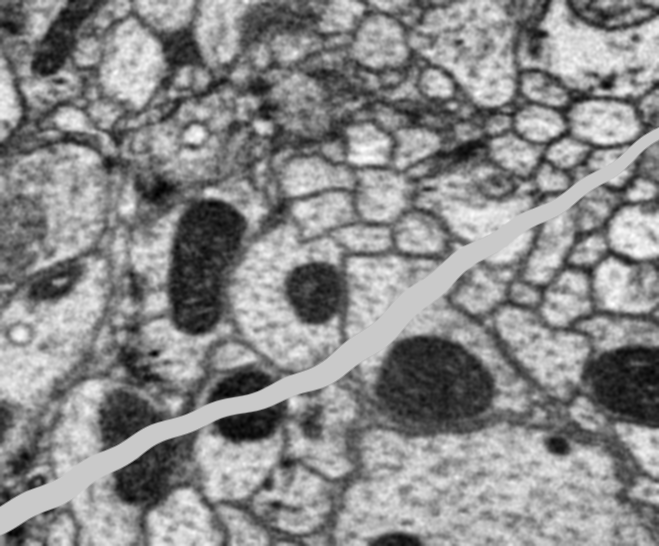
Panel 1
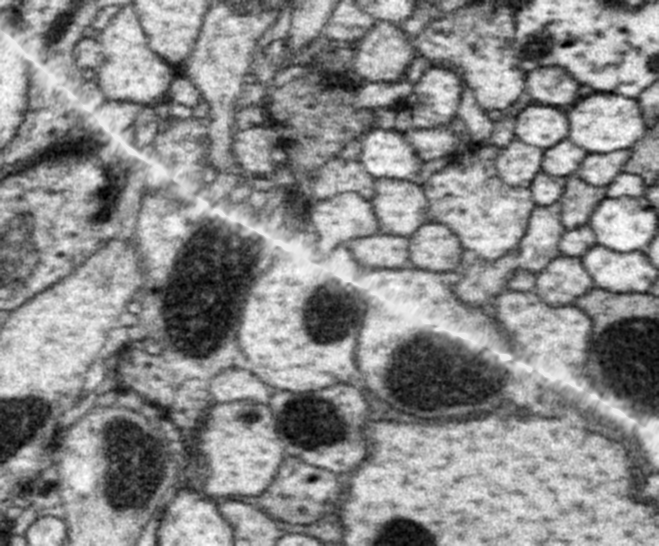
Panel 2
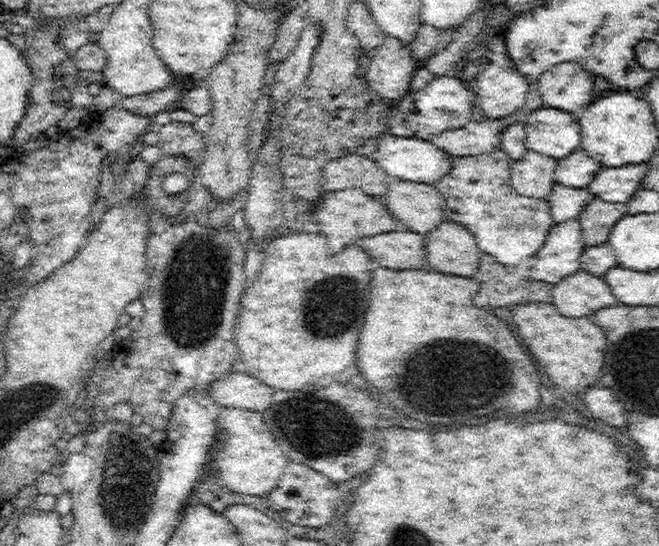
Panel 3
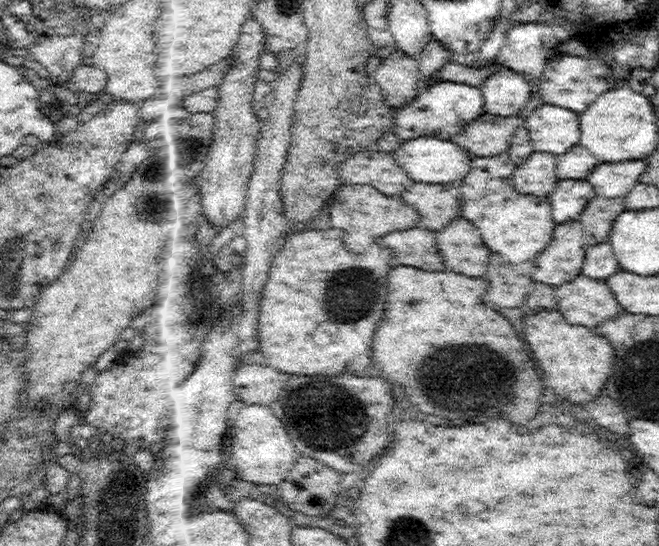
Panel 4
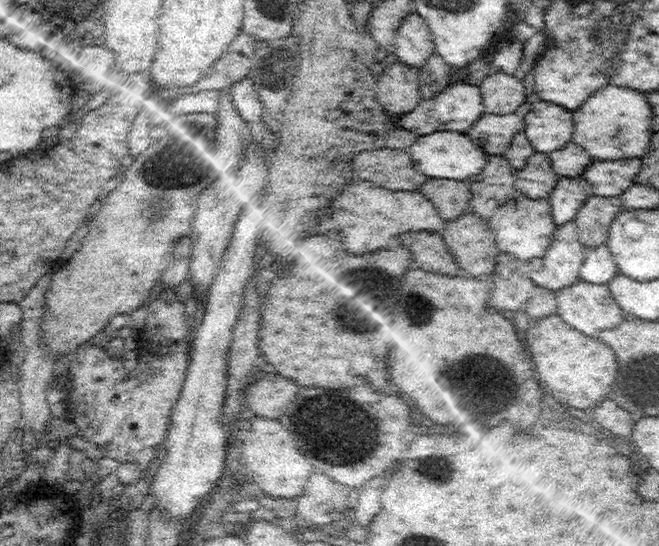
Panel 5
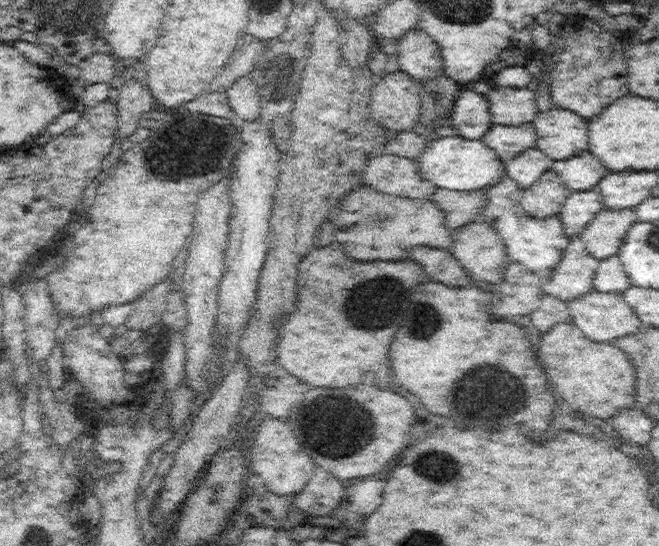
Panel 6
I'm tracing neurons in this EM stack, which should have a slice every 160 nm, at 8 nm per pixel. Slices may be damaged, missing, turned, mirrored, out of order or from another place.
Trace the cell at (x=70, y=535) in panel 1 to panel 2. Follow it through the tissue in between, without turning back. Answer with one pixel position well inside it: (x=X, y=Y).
(x=48, y=536)

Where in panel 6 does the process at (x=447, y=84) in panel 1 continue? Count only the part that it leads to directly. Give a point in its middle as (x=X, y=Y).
(x=473, y=118)

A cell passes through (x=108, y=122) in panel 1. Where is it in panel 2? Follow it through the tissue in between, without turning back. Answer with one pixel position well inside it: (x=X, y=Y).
(x=114, y=116)

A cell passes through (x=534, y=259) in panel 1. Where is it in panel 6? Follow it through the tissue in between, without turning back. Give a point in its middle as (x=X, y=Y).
(x=574, y=279)

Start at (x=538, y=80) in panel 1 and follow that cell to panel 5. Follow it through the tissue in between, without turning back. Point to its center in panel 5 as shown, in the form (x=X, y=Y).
(x=573, y=65)

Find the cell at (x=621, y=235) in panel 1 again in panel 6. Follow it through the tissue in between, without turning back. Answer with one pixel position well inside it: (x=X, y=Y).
(x=656, y=254)

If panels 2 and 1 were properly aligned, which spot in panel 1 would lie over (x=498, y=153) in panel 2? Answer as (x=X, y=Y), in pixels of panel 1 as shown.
(x=502, y=149)

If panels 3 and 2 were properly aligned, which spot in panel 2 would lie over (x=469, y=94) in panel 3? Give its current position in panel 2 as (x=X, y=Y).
(x=468, y=91)

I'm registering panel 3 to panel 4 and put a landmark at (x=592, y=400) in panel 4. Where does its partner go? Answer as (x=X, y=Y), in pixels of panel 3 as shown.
(x=597, y=396)

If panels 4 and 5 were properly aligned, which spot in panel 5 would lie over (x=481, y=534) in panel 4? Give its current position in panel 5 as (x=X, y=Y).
(x=486, y=541)

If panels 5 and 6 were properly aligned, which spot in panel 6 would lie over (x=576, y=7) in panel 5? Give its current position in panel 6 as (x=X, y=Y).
(x=591, y=15)

